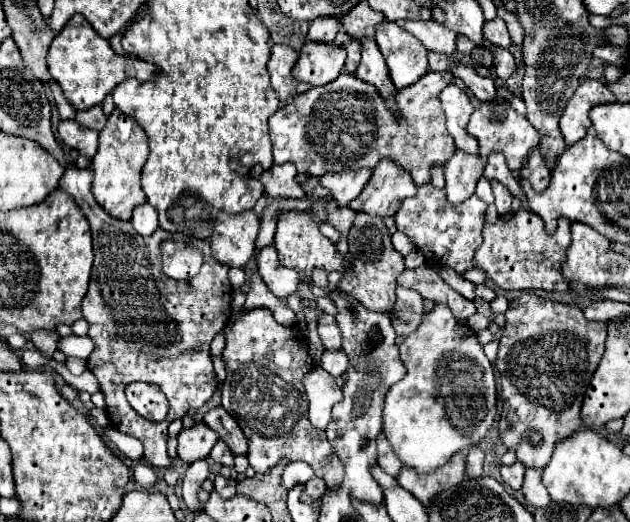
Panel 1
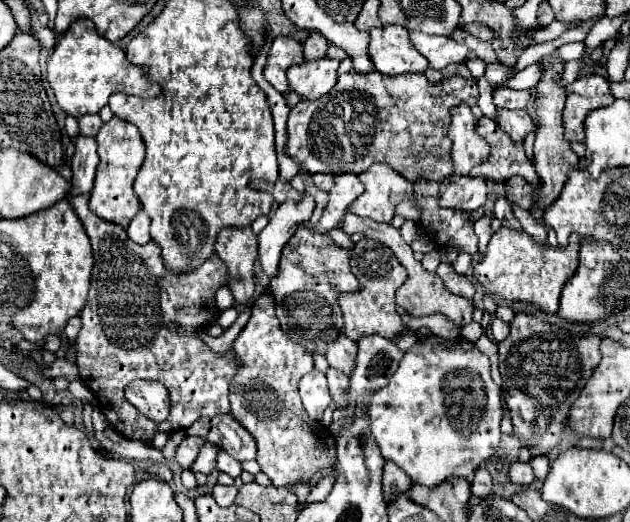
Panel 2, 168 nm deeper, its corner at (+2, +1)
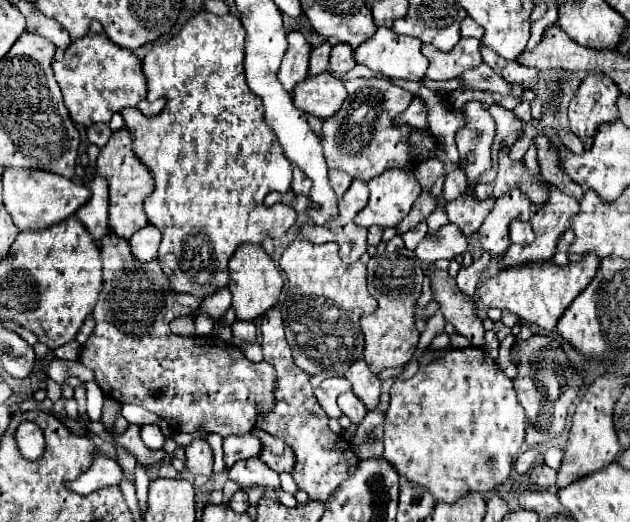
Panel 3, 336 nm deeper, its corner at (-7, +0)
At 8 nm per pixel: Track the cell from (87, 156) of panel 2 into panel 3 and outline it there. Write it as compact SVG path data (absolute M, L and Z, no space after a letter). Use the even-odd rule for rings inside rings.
M94 173L94 179L90 181L90 191L92 191L90 201L78 209L76 217L94 237L94 241L100 243L102 237L110 231L108 229L108 189L106 189L104 177Z

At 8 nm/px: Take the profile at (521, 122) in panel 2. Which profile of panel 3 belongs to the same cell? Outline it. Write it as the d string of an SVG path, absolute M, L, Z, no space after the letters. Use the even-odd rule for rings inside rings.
M536 137L536 145L538 145L540 171L542 171L542 177L546 179L546 183L562 189L562 193L566 193L566 195L574 197L576 201L580 201L584 197L586 187L576 185L574 181L570 181L570 177L566 177L562 173L562 169L558 167L560 155L550 147L550 139L548 137Z

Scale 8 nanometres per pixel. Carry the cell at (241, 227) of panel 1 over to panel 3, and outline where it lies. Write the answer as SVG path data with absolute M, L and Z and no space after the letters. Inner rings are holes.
M248 243L242 245L242 249L236 249L236 253L232 255L228 267L230 267L228 289L232 293L232 309L238 321L256 321L278 303L284 279L274 259L266 255L262 245L248 245Z

